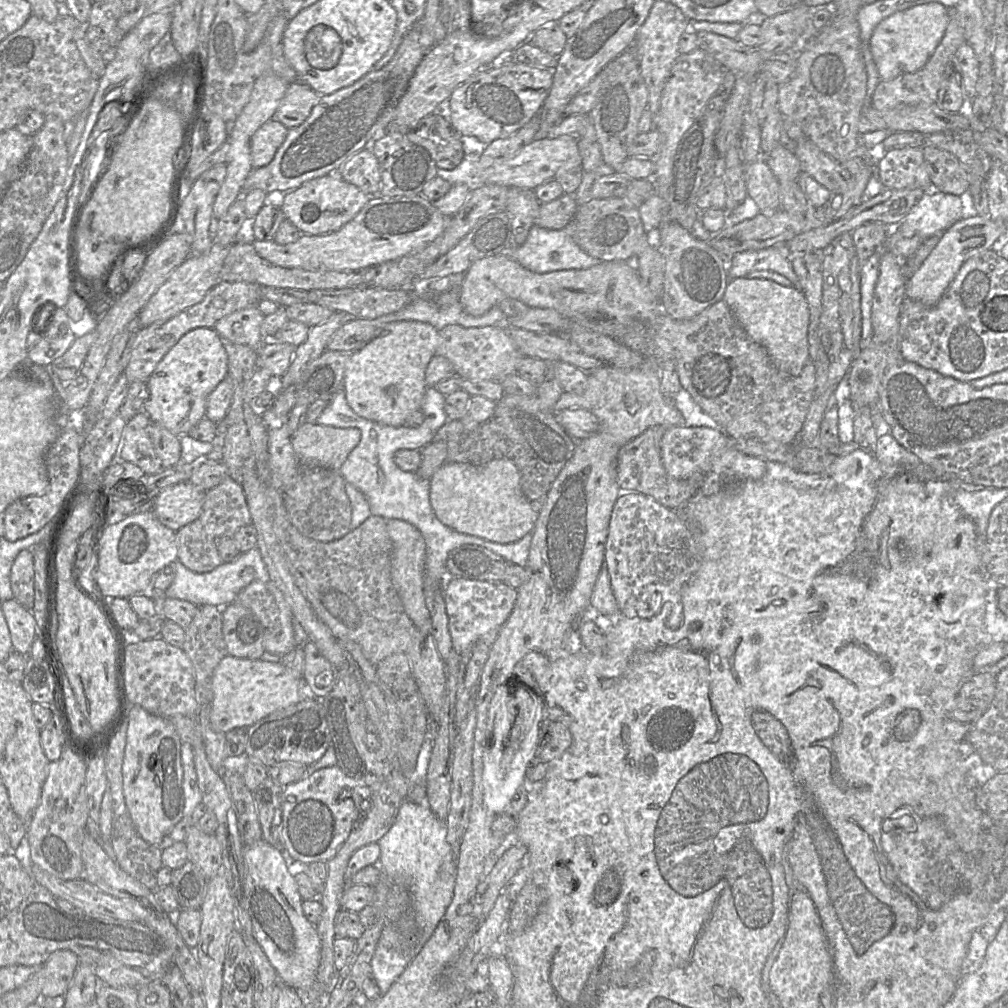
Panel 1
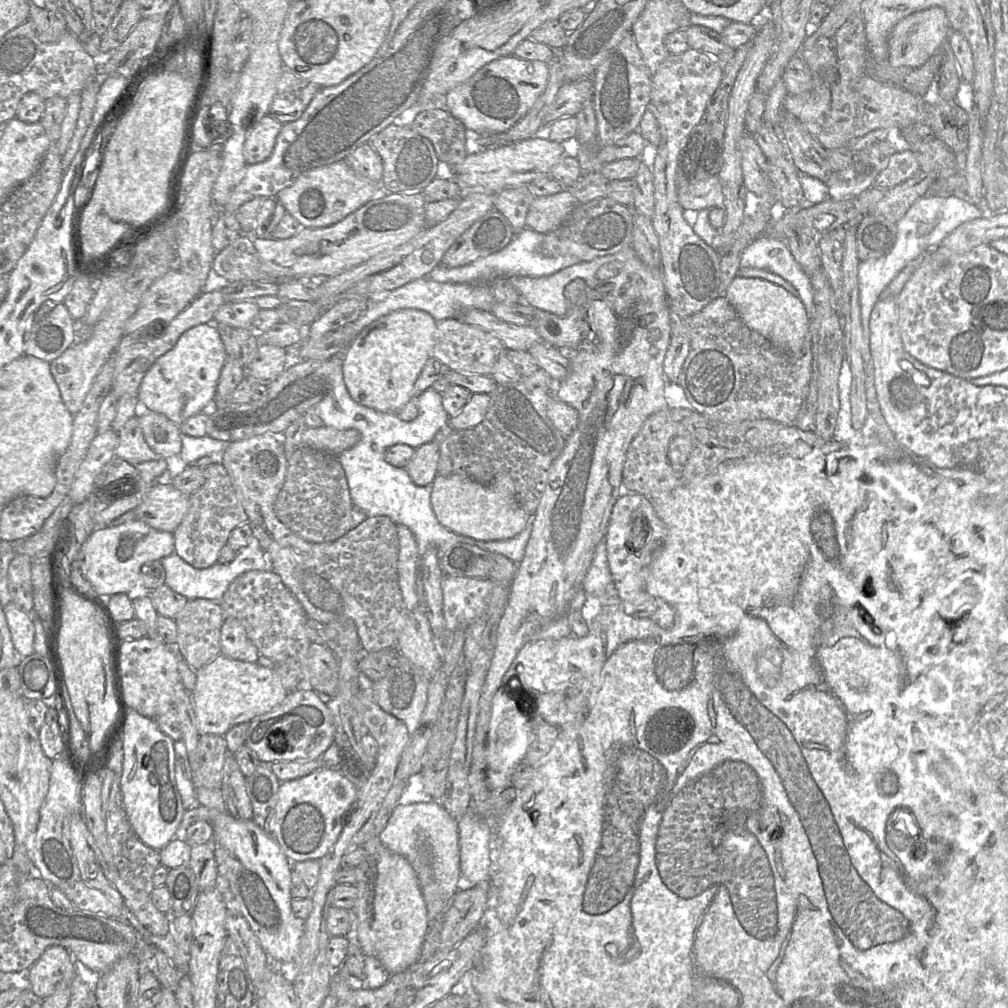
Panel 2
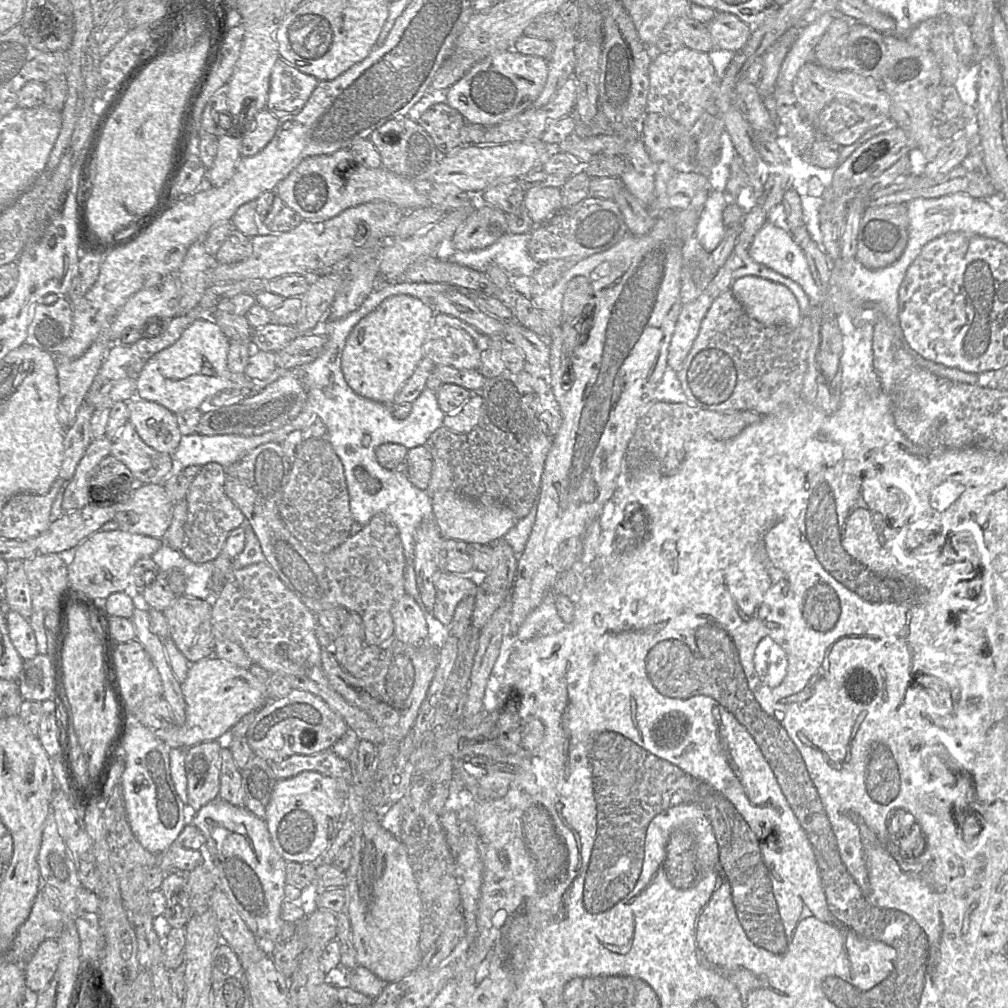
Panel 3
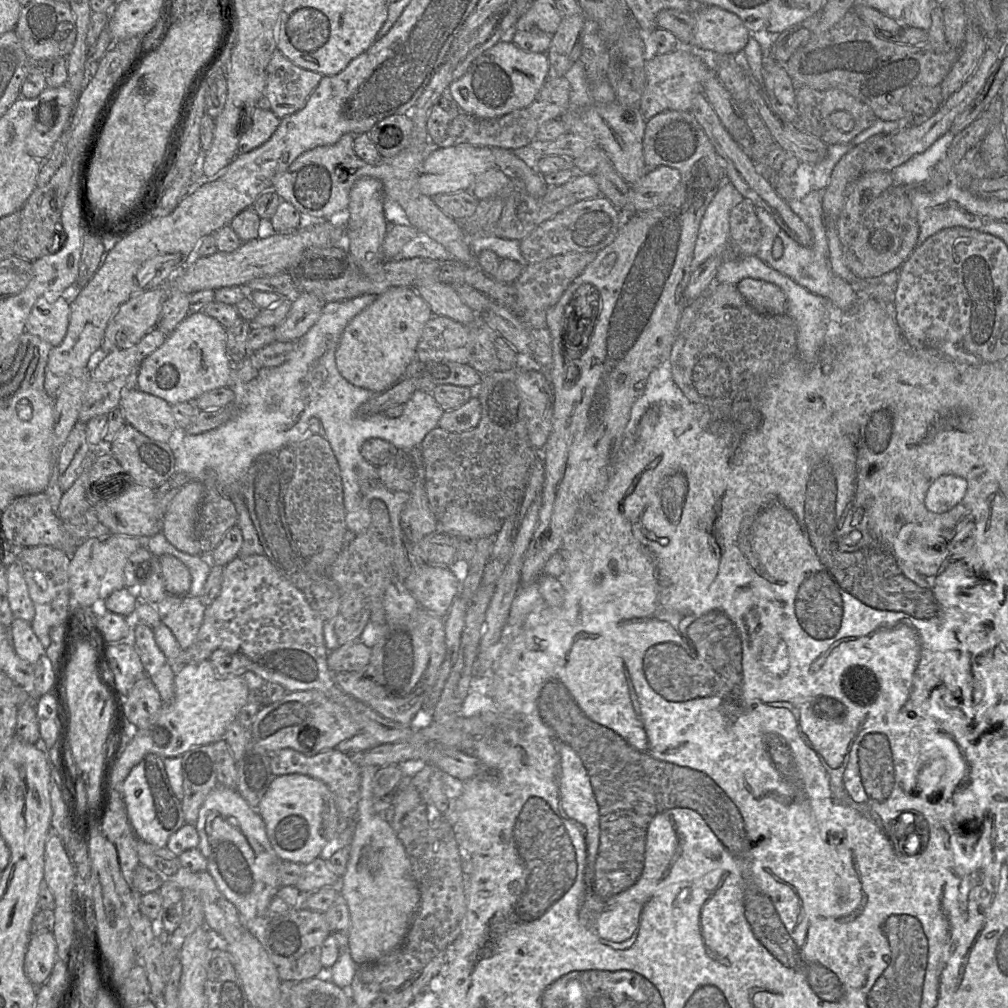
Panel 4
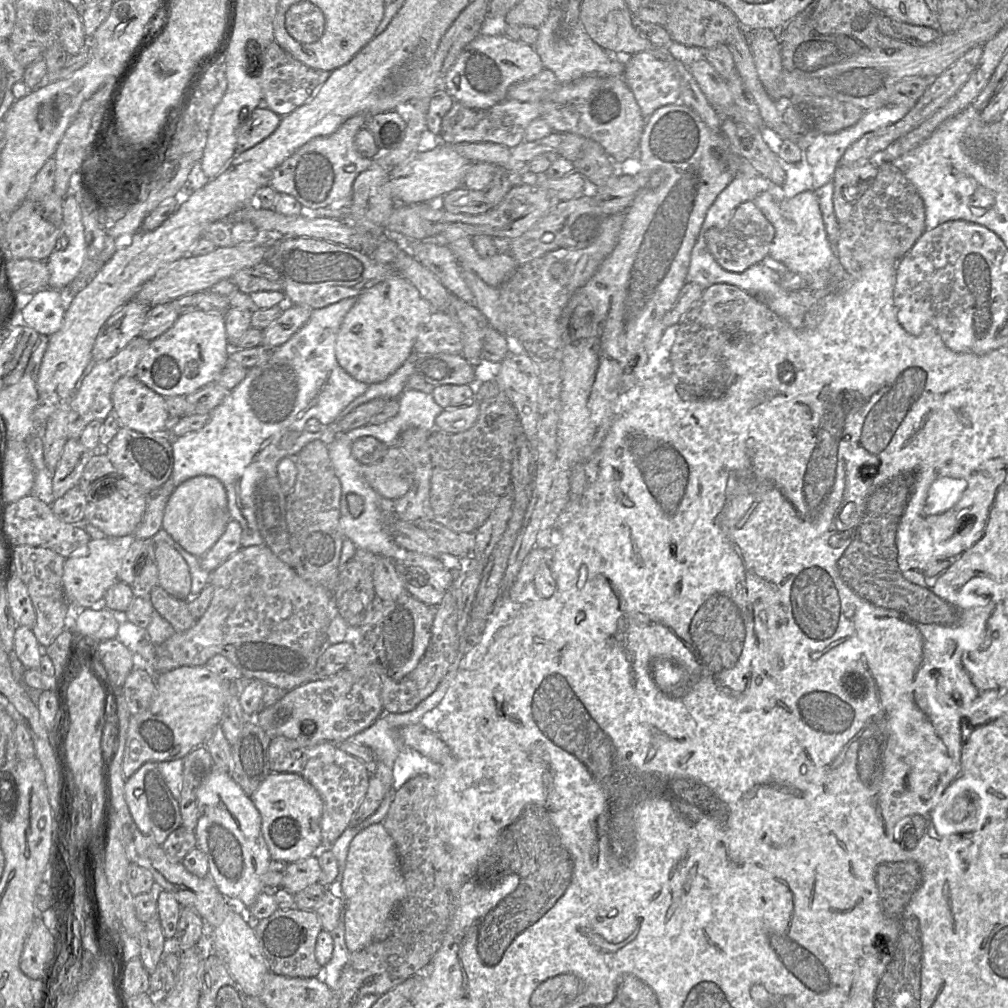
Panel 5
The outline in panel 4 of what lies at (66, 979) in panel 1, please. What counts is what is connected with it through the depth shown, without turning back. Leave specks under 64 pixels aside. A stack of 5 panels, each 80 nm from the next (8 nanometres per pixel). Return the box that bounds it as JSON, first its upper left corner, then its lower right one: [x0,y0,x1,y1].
[23,929,57,986]

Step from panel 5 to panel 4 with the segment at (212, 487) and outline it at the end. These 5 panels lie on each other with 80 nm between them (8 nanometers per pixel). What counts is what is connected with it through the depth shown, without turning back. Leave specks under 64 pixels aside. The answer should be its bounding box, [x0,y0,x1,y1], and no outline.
[161,481,203,556]

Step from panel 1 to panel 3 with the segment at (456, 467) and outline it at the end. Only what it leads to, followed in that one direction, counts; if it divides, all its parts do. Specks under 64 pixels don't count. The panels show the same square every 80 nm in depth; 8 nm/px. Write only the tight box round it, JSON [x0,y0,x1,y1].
[431,491,519,543]

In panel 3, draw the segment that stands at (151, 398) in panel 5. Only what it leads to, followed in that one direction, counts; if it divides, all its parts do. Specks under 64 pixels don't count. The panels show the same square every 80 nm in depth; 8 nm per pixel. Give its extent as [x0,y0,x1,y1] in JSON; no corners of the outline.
[125,397,182,453]

